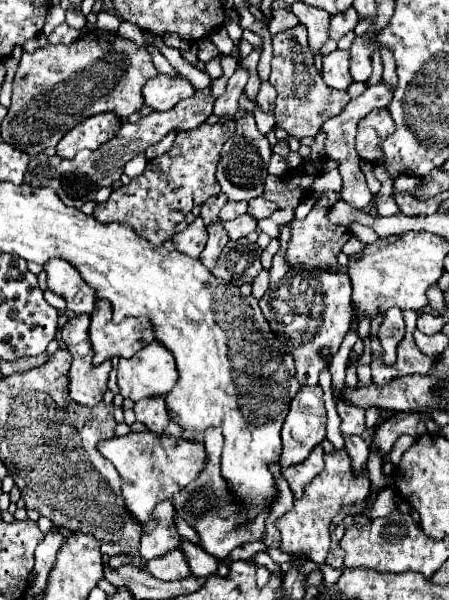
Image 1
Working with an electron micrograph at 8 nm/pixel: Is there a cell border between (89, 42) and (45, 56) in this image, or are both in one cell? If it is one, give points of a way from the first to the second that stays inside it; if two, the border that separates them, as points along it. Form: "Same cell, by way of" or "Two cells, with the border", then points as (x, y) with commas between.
Same cell, by way of (71, 59)

